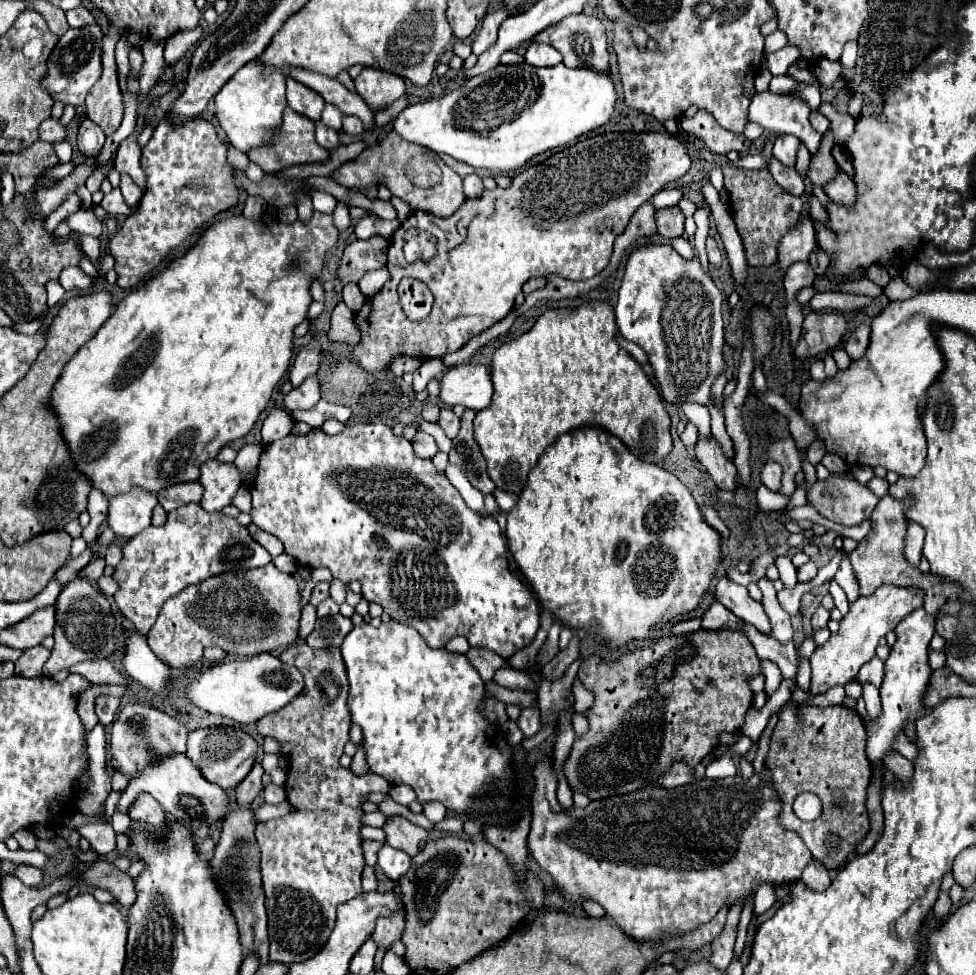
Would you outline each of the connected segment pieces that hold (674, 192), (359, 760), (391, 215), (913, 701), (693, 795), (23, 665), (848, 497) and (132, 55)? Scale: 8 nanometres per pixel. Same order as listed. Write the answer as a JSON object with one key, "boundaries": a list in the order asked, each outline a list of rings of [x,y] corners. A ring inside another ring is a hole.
{"boundaries":[[[[667,188],[667,190],[661,190],[659,194],[655,194],[655,198],[651,198],[651,202],[655,202],[655,208],[665,208],[665,206],[675,206],[681,198],[683,198],[683,192],[679,188]]],[[[359,746],[359,750],[357,750],[357,754],[353,756],[353,762],[351,762],[349,770],[351,770],[355,776],[367,774],[367,764],[365,764],[365,760],[363,760],[363,748],[361,748],[361,746]]],[[[373,200],[371,202],[371,208],[369,208],[373,214],[385,218],[385,220],[395,220],[397,218],[397,210],[393,208],[393,204],[389,200]]],[[[923,608],[913,610],[907,618],[903,618],[897,628],[897,642],[891,648],[889,658],[885,660],[887,674],[881,686],[881,702],[883,702],[883,714],[875,724],[867,728],[867,756],[871,764],[875,764],[875,770],[881,770],[885,764],[885,756],[893,750],[895,738],[903,732],[907,722],[915,722],[923,710],[925,710],[925,696],[931,680],[931,666],[927,662],[927,652],[929,652],[929,642],[931,636],[935,634],[935,618],[929,616]]],[[[553,752],[545,756],[547,760],[541,760],[535,766],[535,790],[532,795],[532,820],[531,832],[527,838],[527,846],[531,850],[531,854],[535,856],[535,860],[539,862],[539,866],[549,872],[555,880],[555,884],[561,888],[561,892],[577,902],[577,900],[595,900],[599,902],[605,912],[617,922],[617,926],[621,926],[621,930],[625,930],[625,934],[633,936],[635,940],[651,940],[657,942],[661,938],[663,932],[671,932],[671,934],[685,934],[689,930],[693,930],[697,924],[701,922],[709,922],[719,908],[723,906],[723,902],[733,904],[735,900],[739,900],[741,896],[749,896],[749,892],[753,888],[757,888],[759,882],[771,882],[771,884],[783,884],[783,882],[795,882],[801,878],[803,868],[811,862],[811,850],[805,846],[805,842],[789,830],[783,830],[777,824],[777,814],[781,810],[781,802],[777,798],[777,794],[773,792],[771,784],[769,784],[769,772],[765,770],[763,776],[751,776],[749,780],[735,776],[735,778],[723,778],[723,780],[711,780],[711,778],[703,778],[699,782],[693,784],[685,784],[679,788],[659,788],[659,786],[647,786],[645,790],[637,790],[625,796],[615,796],[615,798],[605,798],[599,802],[591,802],[587,806],[587,810],[579,810],[579,808],[571,808],[571,810],[563,810],[557,804],[555,798],[555,768],[553,768]]],[[[35,646],[35,648],[21,652],[19,660],[15,662],[15,674],[25,676],[25,678],[41,676],[41,668],[49,660],[49,656],[51,656],[51,650],[47,650],[43,646]]],[[[829,476],[827,480],[819,480],[807,494],[807,502],[811,506],[815,506],[819,510],[821,516],[839,522],[843,526],[859,526],[863,522],[863,518],[867,520],[875,508],[875,504],[879,502],[879,498],[867,488],[861,486],[857,480],[847,478],[847,476]]],[[[131,48],[129,52],[129,66],[131,66],[131,74],[139,76],[141,72],[141,64],[143,64],[143,54],[139,48]]]]}

